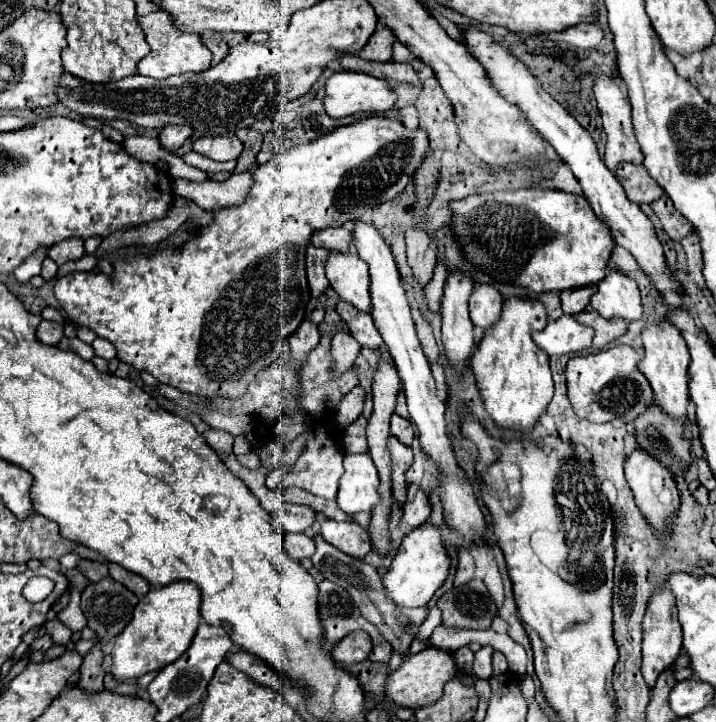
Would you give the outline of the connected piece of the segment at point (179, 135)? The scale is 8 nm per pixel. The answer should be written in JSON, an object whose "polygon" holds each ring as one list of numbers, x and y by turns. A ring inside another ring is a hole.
{"polygon":[[167,125,167,129,163,127,161,129,161,133,159,133,159,143,161,143,161,147,163,149,167,149,167,151,177,151,181,145,183,145,183,141,187,139,187,137,191,137,191,127,179,127,179,125]]}

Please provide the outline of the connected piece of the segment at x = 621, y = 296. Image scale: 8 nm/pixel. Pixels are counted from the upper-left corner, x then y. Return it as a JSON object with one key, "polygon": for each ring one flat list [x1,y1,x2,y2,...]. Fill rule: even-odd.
{"polygon":[[609,271,609,275,597,285,597,293,591,297,591,305,605,319,617,315,627,321,641,319,639,287,633,279,619,271]]}

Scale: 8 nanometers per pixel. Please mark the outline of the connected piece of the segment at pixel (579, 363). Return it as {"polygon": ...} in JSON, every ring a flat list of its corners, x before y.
{"polygon":[[617,345,593,355,577,355,567,363,567,395,573,405,577,417,607,423,613,419,623,419,631,423,637,415,645,411,645,407,653,399,653,391,645,375,639,371,637,363,641,361,641,353,629,345]]}

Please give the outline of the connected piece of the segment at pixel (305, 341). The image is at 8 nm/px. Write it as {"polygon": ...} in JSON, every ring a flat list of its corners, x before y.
{"polygon":[[309,315,303,319,303,325,299,325,299,329,295,333,291,333,289,337,289,345,291,345,291,353,293,353,293,361,301,363,303,357,319,343,319,329,315,323,311,323]]}

